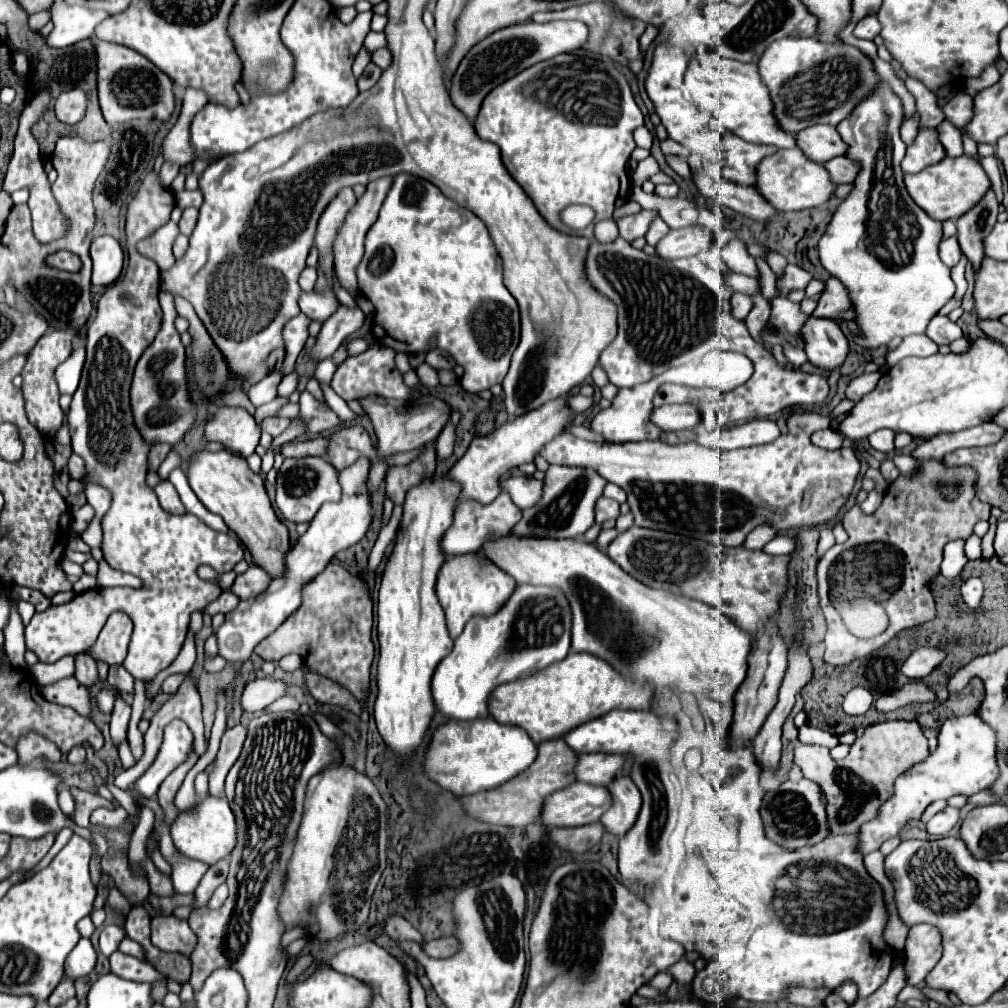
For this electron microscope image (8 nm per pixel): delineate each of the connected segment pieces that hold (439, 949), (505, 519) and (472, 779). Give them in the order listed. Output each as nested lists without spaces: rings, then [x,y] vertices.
[[[439,938],[423,942],[421,948],[429,958],[449,958],[459,950],[459,942],[455,938]]]
[[[501,488],[497,500],[493,500],[491,504],[479,504],[475,500],[463,500],[457,508],[455,508],[455,520],[453,526],[447,530],[447,534],[443,536],[441,548],[449,554],[469,554],[469,552],[479,552],[485,544],[485,540],[489,538],[497,538],[503,534],[509,534],[511,528],[521,520],[521,510],[513,504],[511,496],[507,494],[507,490]]]
[[[477,718],[477,720],[469,720],[469,722],[449,720],[433,732],[431,742],[425,750],[423,770],[425,770],[427,778],[431,782],[435,782],[437,786],[441,786],[443,790],[453,792],[455,796],[467,796],[467,794],[475,794],[481,790],[491,790],[491,788],[511,780],[511,776],[517,776],[519,772],[523,772],[523,768],[529,768],[533,764],[535,756],[537,756],[537,744],[533,740],[529,740],[527,732],[517,726],[501,726],[493,718]]]

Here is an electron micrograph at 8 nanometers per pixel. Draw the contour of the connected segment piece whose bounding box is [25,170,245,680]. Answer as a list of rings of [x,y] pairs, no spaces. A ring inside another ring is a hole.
[[[151,170],[127,206],[127,218],[125,218],[127,254],[129,254],[127,272],[121,280],[117,280],[115,284],[111,284],[107,288],[107,292],[101,296],[101,300],[97,304],[97,316],[91,322],[91,326],[87,328],[87,360],[83,366],[79,388],[73,394],[73,402],[71,402],[71,408],[67,414],[73,452],[77,452],[85,460],[85,468],[87,468],[85,476],[81,480],[103,486],[111,492],[111,508],[107,510],[107,514],[103,516],[103,522],[101,522],[103,524],[103,540],[101,540],[103,558],[107,560],[107,564],[111,568],[129,572],[129,574],[141,578],[143,586],[137,590],[127,586],[92,588],[77,594],[67,604],[61,604],[61,606],[51,604],[45,612],[37,612],[31,618],[29,626],[25,628],[25,644],[27,644],[27,650],[35,652],[37,658],[47,664],[57,662],[59,658],[69,656],[69,654],[73,654],[73,656],[83,654],[89,646],[95,644],[107,616],[115,610],[123,610],[131,616],[131,620],[135,624],[133,636],[129,642],[129,650],[123,660],[123,668],[131,676],[141,678],[141,680],[155,678],[161,670],[165,670],[177,658],[177,654],[183,646],[183,640],[187,636],[191,614],[195,610],[203,610],[209,602],[213,602],[221,594],[221,588],[217,586],[217,582],[201,580],[197,576],[197,568],[201,564],[207,564],[217,574],[225,574],[225,572],[231,572],[233,566],[239,560],[243,560],[243,554],[245,554],[237,536],[215,532],[194,515],[187,513],[177,516],[165,512],[157,502],[157,494],[145,482],[147,456],[149,456],[151,446],[143,440],[143,436],[139,434],[139,430],[135,426],[135,420],[131,414],[131,404],[129,404],[129,388],[131,388],[131,378],[133,378],[137,360],[141,358],[145,348],[155,340],[155,336],[161,328],[161,306],[157,300],[161,278],[159,278],[157,264],[153,260],[141,256],[137,252],[135,244],[139,240],[151,236],[163,224],[167,224],[173,208],[175,208],[175,194],[171,192],[171,188],[163,186],[159,174],[155,174]]]

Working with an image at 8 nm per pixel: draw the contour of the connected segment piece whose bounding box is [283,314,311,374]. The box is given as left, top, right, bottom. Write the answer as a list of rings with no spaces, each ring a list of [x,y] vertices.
[[[299,314],[295,316],[293,320],[289,320],[285,324],[285,332],[283,332],[283,338],[285,338],[285,350],[287,350],[287,356],[285,356],[285,362],[283,362],[283,372],[289,374],[295,366],[295,360],[299,356],[299,352],[303,350],[307,338],[309,338],[309,332],[307,332],[307,326],[309,326],[309,318],[305,314]]]

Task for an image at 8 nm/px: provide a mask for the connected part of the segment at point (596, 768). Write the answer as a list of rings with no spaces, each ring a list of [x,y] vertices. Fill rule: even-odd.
[[[577,754],[575,782],[607,786],[623,766],[625,758],[619,754]]]

